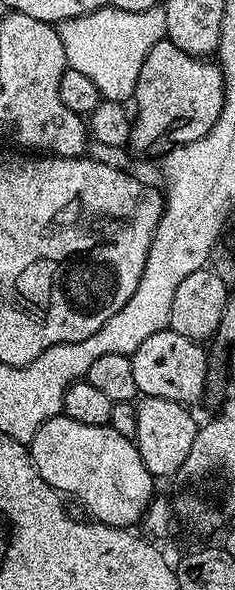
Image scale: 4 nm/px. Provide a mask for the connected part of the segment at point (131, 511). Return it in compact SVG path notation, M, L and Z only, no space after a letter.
M62 416L50 418L41 424L41 428L37 428L37 436L33 436L29 449L40 479L59 491L60 495L76 494L80 504L91 513L88 515L96 522L104 522L106 526L134 527L134 522L146 515L147 507L156 497L157 482L152 478L149 468L145 468L141 452L137 452L132 439L121 436L121 432L117 432L110 424L81 424Z

